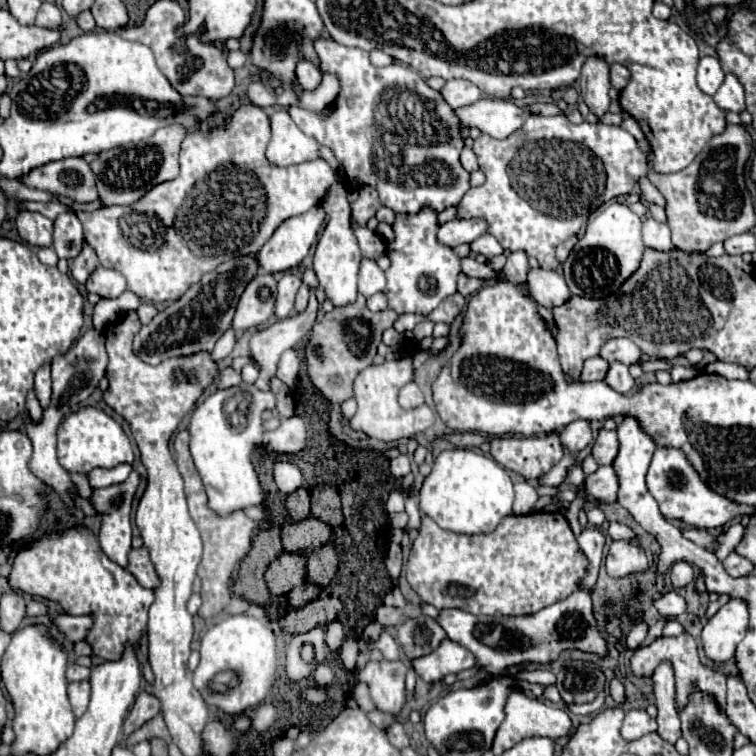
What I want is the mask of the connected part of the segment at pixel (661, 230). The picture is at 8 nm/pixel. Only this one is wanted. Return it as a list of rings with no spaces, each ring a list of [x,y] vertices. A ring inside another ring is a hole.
[[[654,219],[644,221],[642,239],[644,239],[646,247],[656,249],[656,251],[672,251],[674,249],[674,245],[670,241],[670,229],[668,229],[668,225],[666,223],[658,223]]]

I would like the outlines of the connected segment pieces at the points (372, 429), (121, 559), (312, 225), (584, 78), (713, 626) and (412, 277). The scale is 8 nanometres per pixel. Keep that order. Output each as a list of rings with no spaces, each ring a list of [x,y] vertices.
[[[402,357],[396,361],[386,361],[382,365],[372,365],[364,369],[354,381],[354,393],[358,401],[358,409],[354,417],[348,421],[354,431],[360,431],[378,441],[396,441],[402,437],[414,437],[416,433],[426,431],[434,423],[434,411],[430,407],[418,407],[406,411],[398,405],[398,391],[414,379],[412,357]]]
[[[132,471],[124,483],[116,483],[116,485],[102,487],[102,489],[92,489],[92,497],[90,497],[90,505],[96,509],[98,515],[102,515],[102,525],[98,533],[100,547],[108,555],[108,559],[112,559],[114,563],[122,567],[128,563],[128,551],[130,551],[130,541],[132,541],[130,513],[132,513],[132,499],[138,489],[138,483],[140,483],[140,475]]]
[[[318,205],[312,207],[308,213],[286,219],[258,251],[258,263],[264,273],[288,271],[300,265],[318,237],[324,215],[324,209]]]
[[[588,57],[582,75],[580,75],[580,91],[582,99],[594,115],[604,115],[610,107],[610,77],[608,77],[608,63],[600,57]]]
[[[730,599],[720,611],[704,625],[702,647],[710,661],[726,663],[734,657],[738,643],[744,639],[748,629],[746,601]]]
[[[422,209],[418,215],[396,215],[392,225],[396,239],[388,245],[388,257],[392,261],[386,271],[386,297],[388,307],[398,315],[404,313],[430,313],[442,299],[456,293],[456,277],[460,271],[460,257],[452,247],[438,243],[436,211]]]

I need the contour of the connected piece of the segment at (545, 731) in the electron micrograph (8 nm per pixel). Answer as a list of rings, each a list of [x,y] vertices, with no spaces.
[[[514,687],[514,691],[510,693],[510,699],[506,699],[504,713],[506,713],[506,717],[496,731],[494,745],[492,745],[494,755],[502,755],[504,751],[508,751],[510,747],[514,747],[516,743],[520,743],[526,737],[558,739],[558,737],[566,737],[572,729],[572,723],[570,723],[570,717],[566,711],[558,711],[554,707],[548,707],[548,705],[544,705],[544,701],[538,701],[538,699],[528,699],[518,687]]]

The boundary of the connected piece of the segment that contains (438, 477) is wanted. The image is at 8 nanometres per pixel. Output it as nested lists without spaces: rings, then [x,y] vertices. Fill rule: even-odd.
[[[474,449],[442,451],[420,489],[420,509],[440,527],[466,535],[492,533],[502,517],[512,515],[512,501],[514,491],[508,471],[492,457]]]

